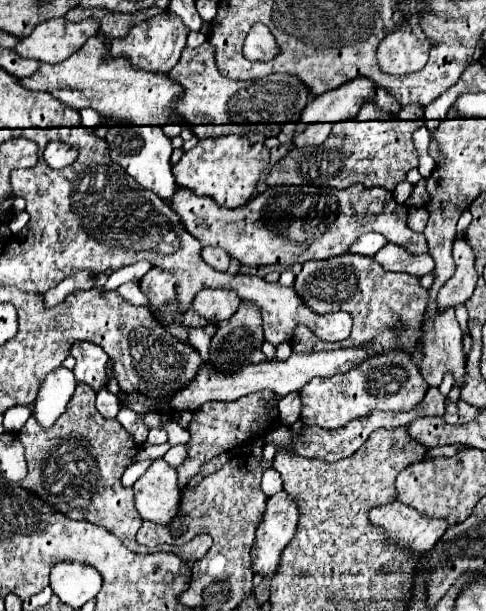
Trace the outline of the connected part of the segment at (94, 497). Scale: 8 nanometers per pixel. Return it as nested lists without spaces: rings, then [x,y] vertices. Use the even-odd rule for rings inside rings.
[[[79,384],[69,400],[69,408],[53,428],[41,428],[31,414],[19,432],[19,440],[29,464],[27,478],[19,482],[21,488],[35,492],[71,520],[87,520],[107,528],[133,552],[161,552],[161,548],[147,548],[135,540],[143,520],[133,506],[133,490],[121,486],[121,474],[131,464],[139,446],[115,418],[105,420],[97,412],[93,388]]]

